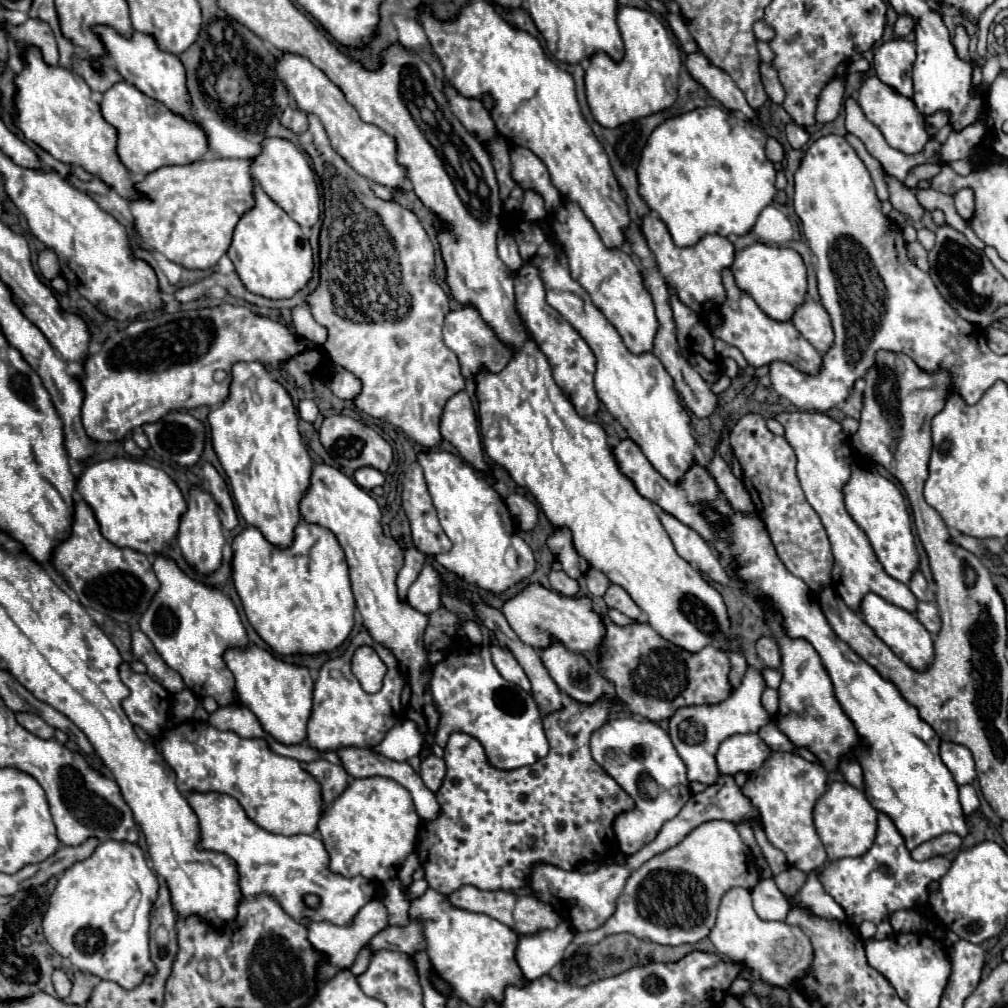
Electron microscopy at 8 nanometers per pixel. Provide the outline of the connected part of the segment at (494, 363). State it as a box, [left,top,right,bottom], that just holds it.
[444,306,510,378]

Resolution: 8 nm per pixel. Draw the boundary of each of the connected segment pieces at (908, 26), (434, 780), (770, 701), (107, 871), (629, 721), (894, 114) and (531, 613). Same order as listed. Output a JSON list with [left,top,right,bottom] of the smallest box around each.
[[894,16,914,38],[420,754,446,792],[762,688,780,716],[42,842,158,990],[590,716,690,856],[858,76,930,154],[502,582,604,652]]

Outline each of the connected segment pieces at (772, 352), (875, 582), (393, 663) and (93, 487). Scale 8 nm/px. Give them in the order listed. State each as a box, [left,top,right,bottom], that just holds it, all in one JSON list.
[[712,268,822,374],[774,412,916,612],[306,630,406,750],[76,458,186,554]]

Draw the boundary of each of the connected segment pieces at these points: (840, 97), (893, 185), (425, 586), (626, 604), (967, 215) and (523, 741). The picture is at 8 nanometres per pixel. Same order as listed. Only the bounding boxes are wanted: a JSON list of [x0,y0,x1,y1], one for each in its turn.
[[818,78,846,124],[886,176,924,220],[408,564,440,614],[604,584,642,620],[954,188,974,220],[430,644,550,770]]

